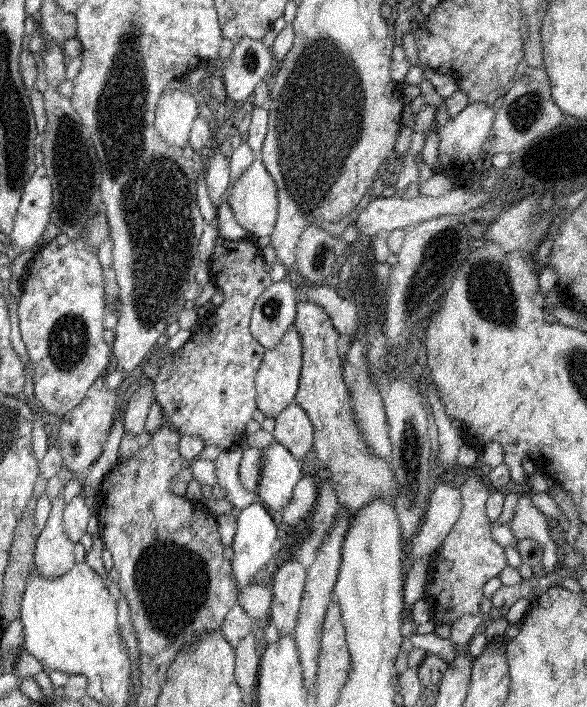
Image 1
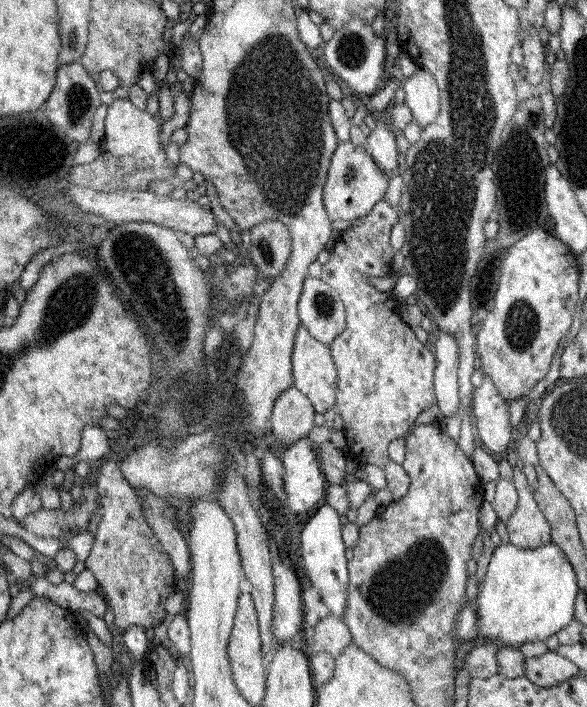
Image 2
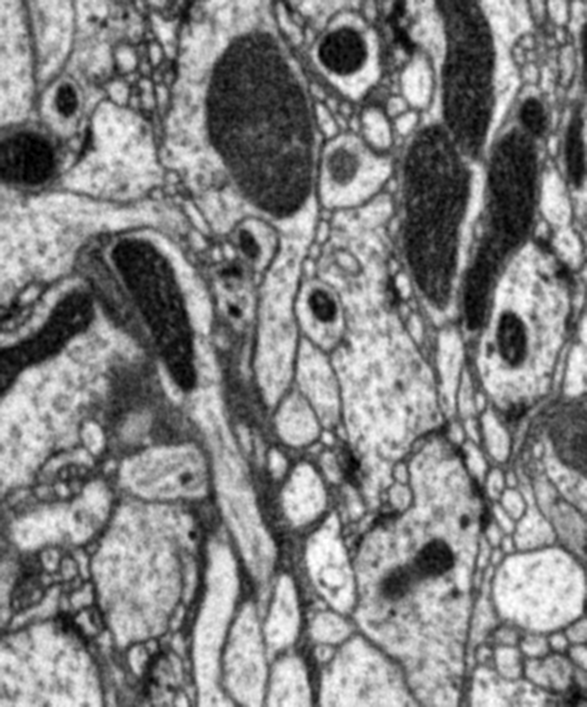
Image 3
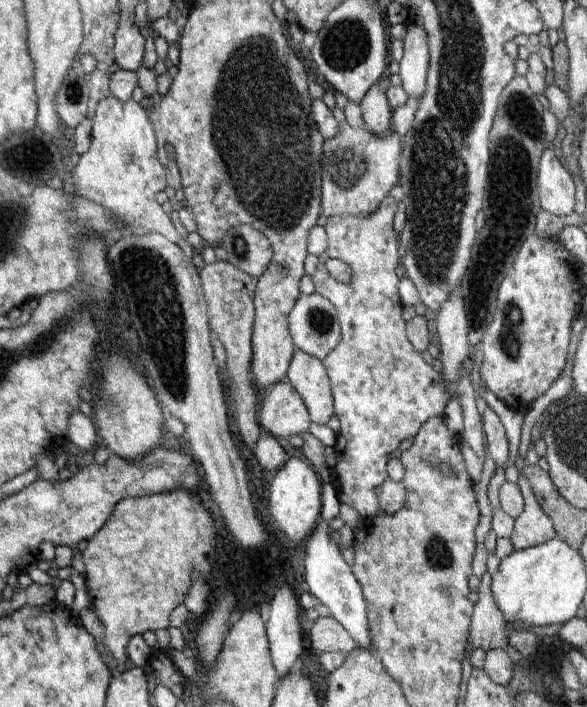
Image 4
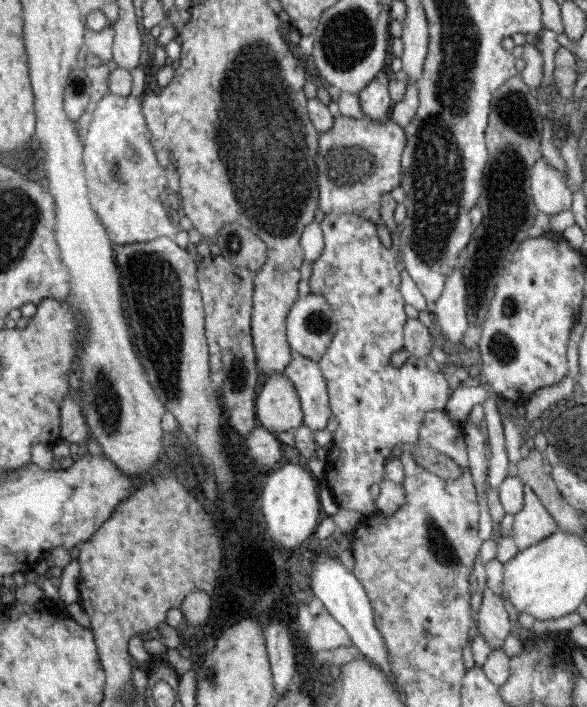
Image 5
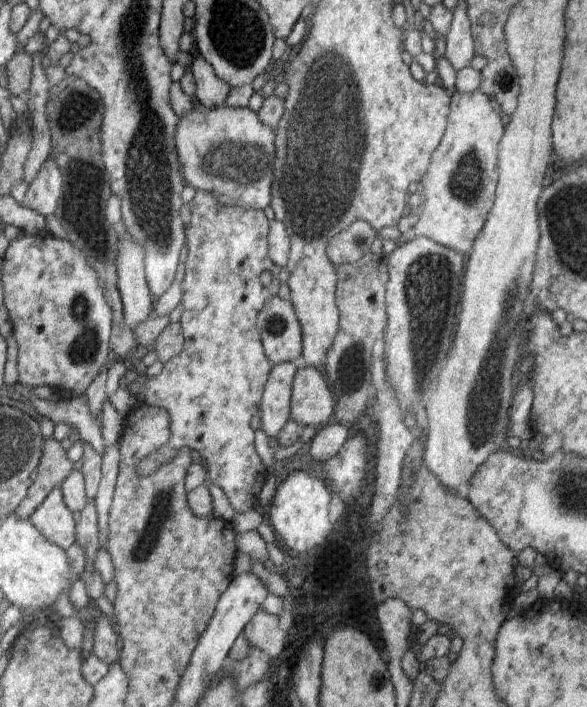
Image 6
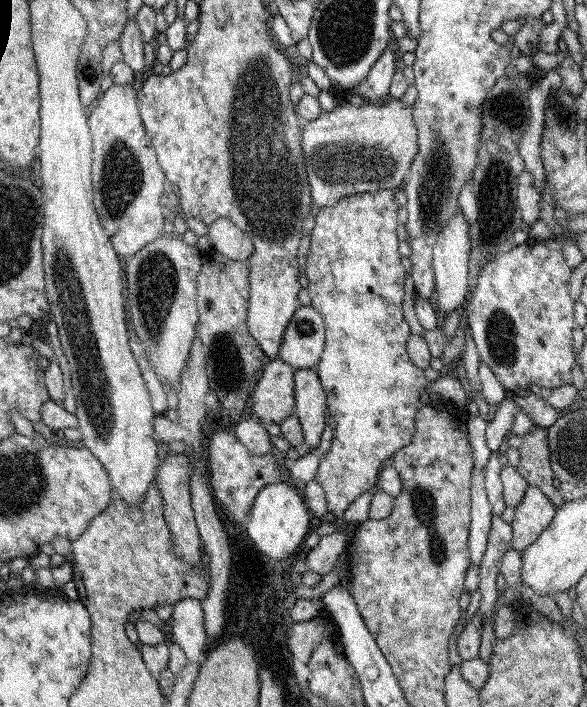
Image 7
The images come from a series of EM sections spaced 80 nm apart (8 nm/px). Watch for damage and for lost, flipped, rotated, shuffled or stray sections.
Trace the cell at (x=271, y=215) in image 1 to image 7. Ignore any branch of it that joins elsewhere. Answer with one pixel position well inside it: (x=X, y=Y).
(x=361, y=149)

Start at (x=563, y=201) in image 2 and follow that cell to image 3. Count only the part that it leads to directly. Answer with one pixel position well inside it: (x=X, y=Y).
(x=567, y=246)

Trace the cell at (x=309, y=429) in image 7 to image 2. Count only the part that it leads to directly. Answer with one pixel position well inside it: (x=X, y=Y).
(x=315, y=372)

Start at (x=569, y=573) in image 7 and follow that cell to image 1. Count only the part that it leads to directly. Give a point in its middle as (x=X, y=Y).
(x=73, y=625)

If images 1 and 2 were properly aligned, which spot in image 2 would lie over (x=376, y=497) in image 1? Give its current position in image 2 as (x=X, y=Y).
(x=205, y=477)

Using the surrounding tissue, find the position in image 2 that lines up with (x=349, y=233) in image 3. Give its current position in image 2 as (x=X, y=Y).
(x=355, y=240)

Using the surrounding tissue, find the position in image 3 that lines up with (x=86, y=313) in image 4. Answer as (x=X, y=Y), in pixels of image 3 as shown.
(x=84, y=313)

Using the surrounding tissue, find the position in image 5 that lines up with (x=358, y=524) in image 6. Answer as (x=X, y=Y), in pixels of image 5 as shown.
(x=228, y=524)

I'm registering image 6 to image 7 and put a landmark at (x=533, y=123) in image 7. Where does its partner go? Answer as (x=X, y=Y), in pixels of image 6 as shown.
(x=55, y=122)

